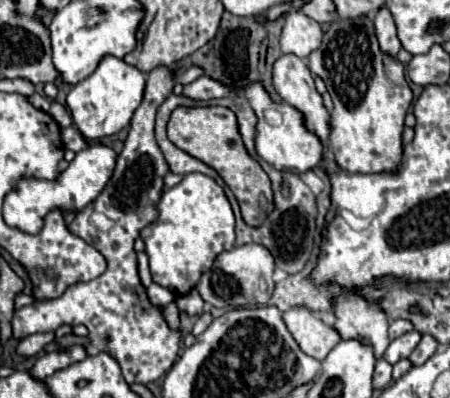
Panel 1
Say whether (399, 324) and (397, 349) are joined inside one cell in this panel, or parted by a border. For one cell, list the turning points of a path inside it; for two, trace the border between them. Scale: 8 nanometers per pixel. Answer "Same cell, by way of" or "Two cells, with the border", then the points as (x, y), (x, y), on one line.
Two cells, with the border (391, 340), (400, 337), (400, 335), (405, 335), (406, 333), (415, 330)

